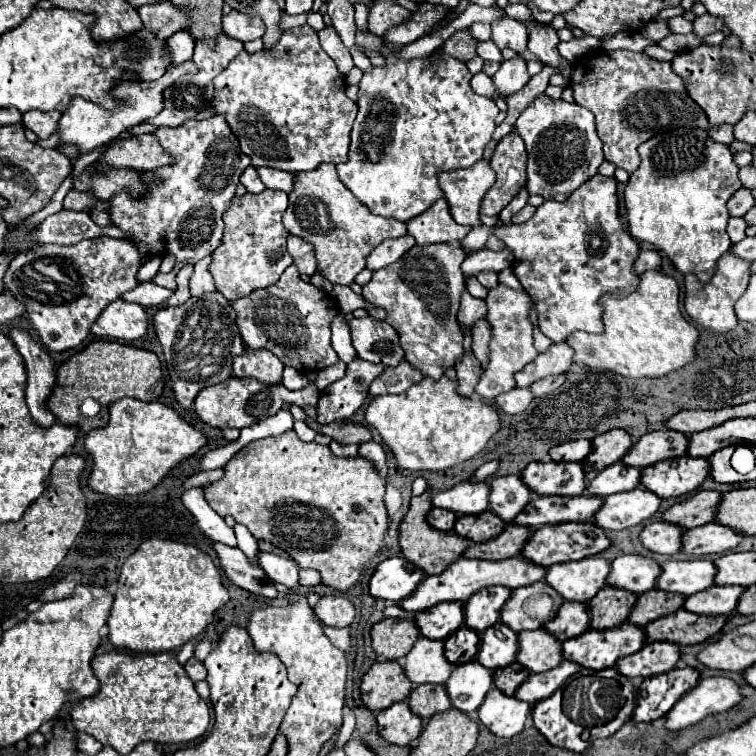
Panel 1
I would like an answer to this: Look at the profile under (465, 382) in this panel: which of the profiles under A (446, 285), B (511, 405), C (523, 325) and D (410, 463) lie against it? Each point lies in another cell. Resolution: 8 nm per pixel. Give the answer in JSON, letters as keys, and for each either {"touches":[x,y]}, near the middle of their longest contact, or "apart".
{"A":{"touches":[459,359]},"B":"apart","C":{"touches":[477,383]},"D":{"touches":[460,394]}}

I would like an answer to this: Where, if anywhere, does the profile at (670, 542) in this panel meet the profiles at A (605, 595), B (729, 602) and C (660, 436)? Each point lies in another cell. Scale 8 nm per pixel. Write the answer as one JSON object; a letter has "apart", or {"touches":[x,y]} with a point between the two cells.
{"A":"apart","B":"apart","C":"apart"}

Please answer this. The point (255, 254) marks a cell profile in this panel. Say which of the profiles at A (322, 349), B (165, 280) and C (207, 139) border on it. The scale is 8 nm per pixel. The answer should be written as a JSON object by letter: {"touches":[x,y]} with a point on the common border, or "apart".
{"A":{"touches":[264,287]},"B":"apart","C":{"touches":[223,224]}}

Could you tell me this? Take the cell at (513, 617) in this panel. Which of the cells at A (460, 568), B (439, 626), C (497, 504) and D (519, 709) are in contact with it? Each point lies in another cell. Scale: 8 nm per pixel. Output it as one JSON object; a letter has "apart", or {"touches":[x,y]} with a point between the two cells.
{"A":{"touches":[528,585]},"B":"apart","C":"apart","D":"apart"}

